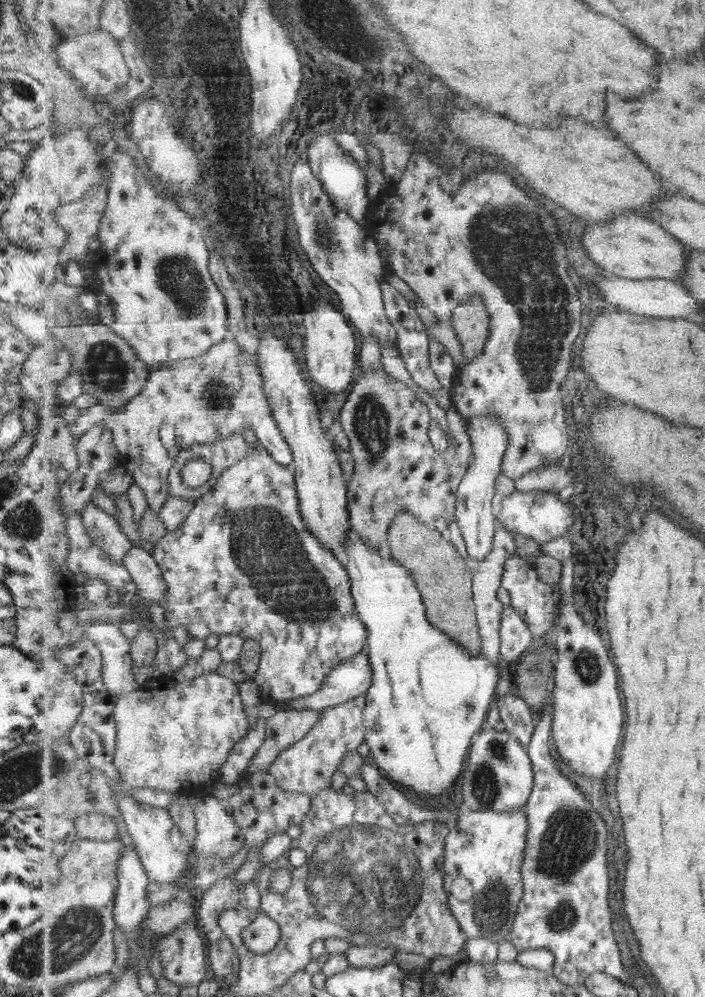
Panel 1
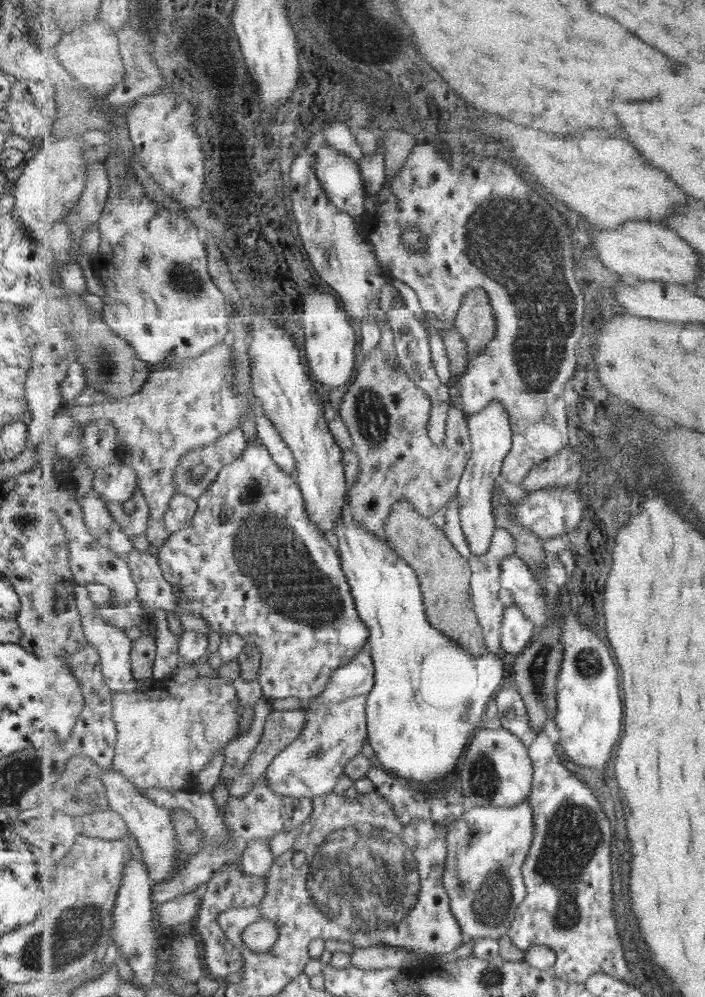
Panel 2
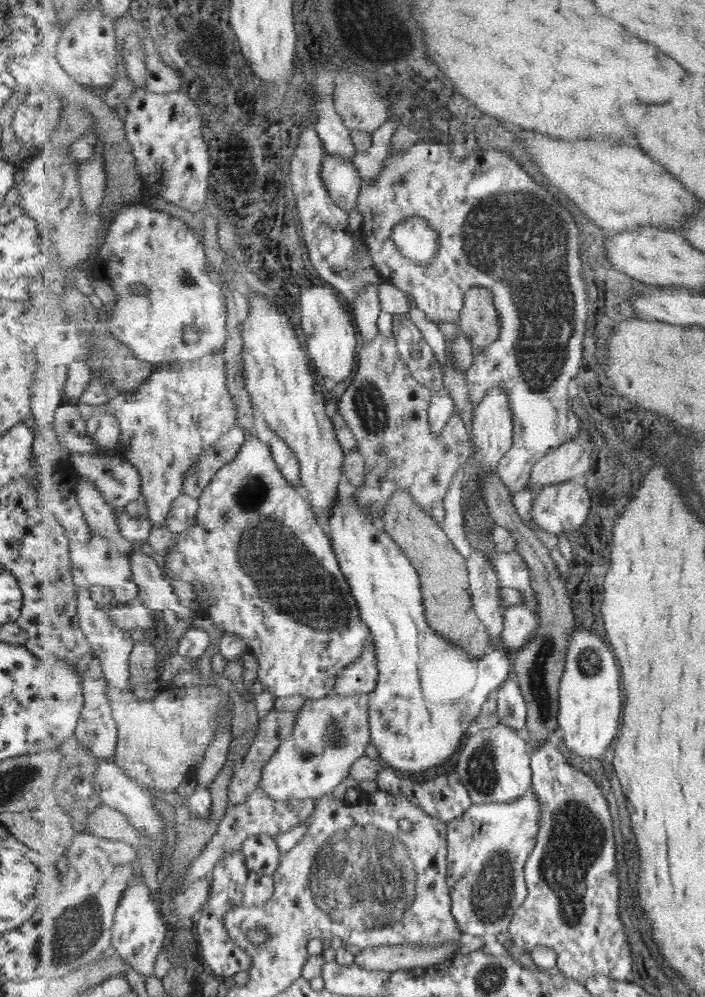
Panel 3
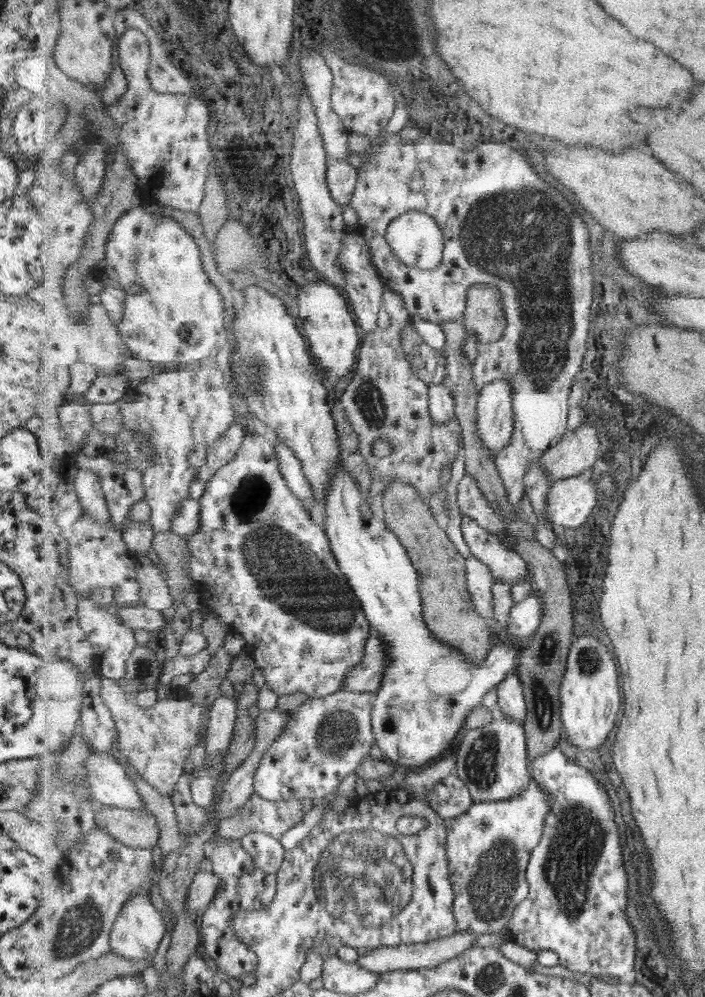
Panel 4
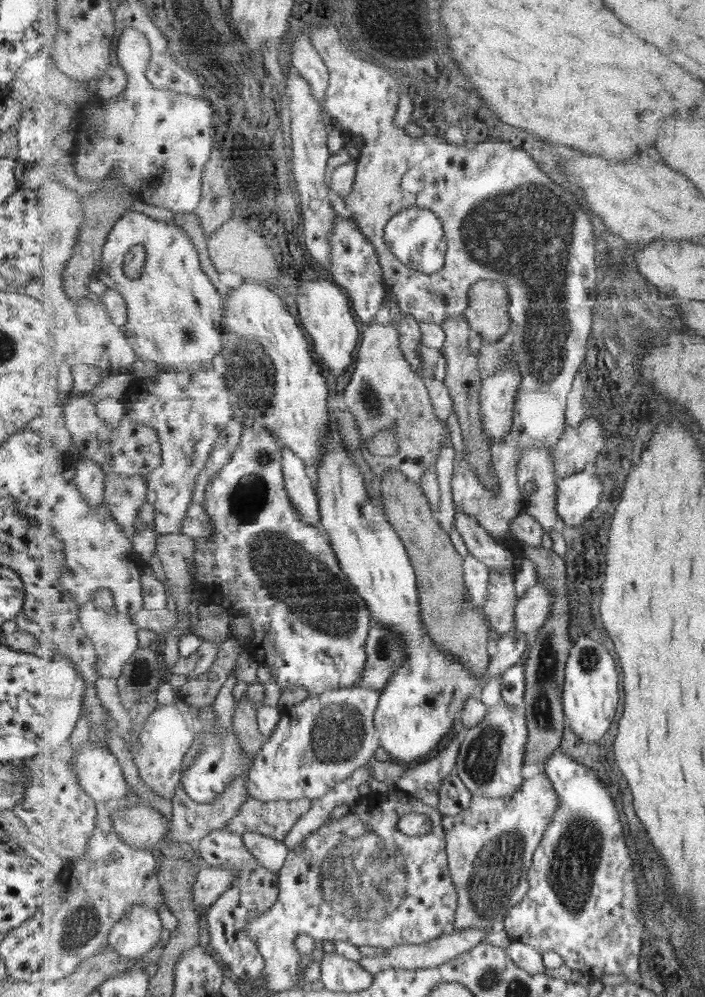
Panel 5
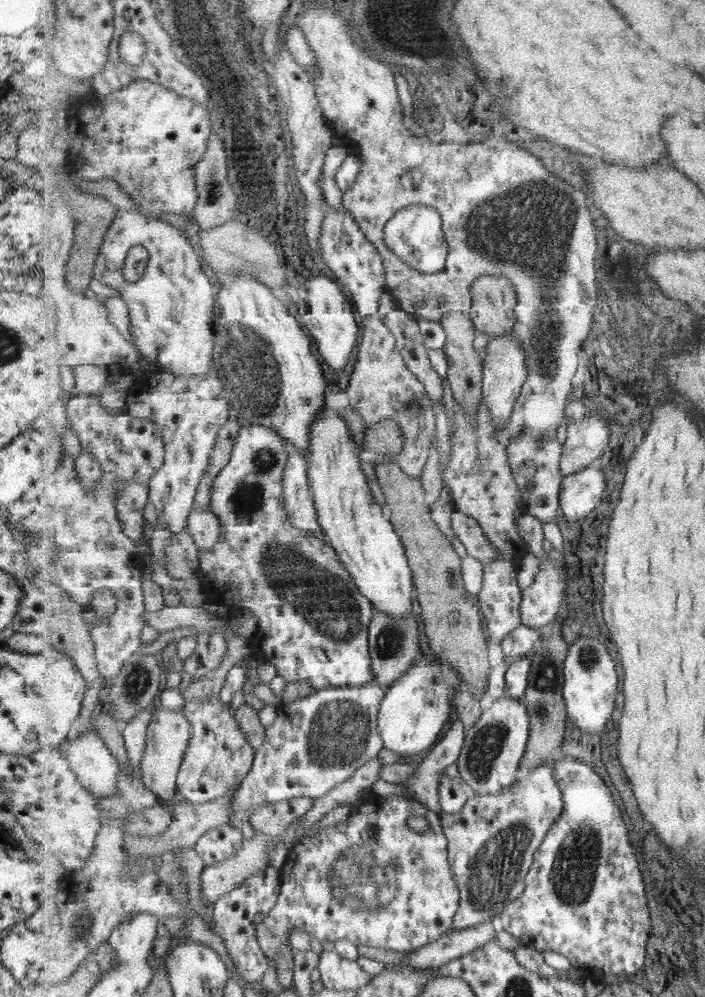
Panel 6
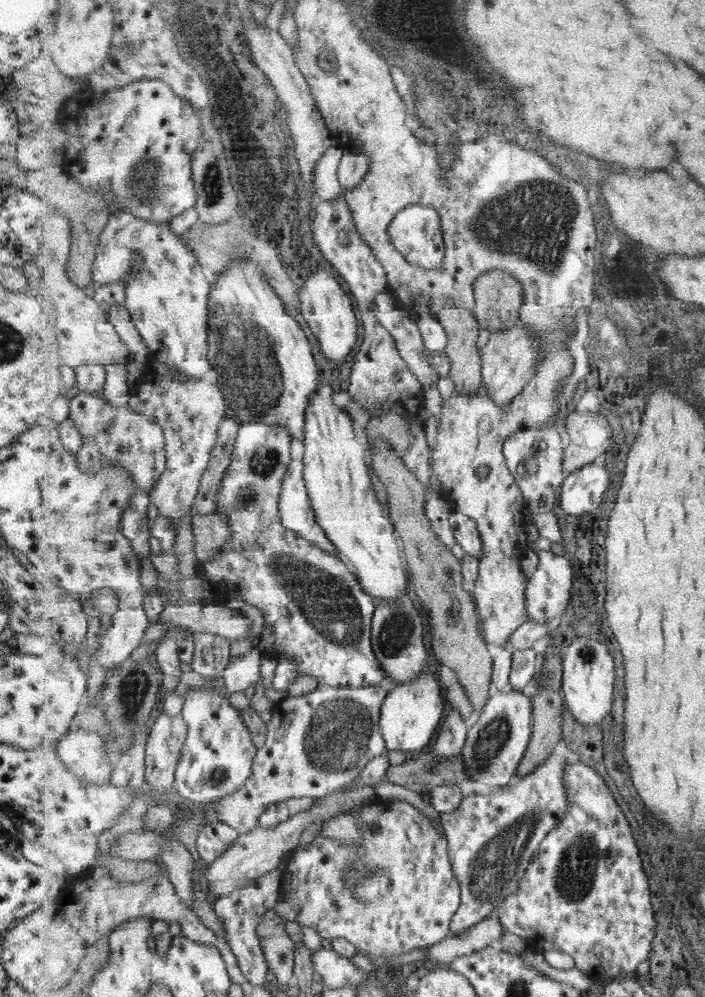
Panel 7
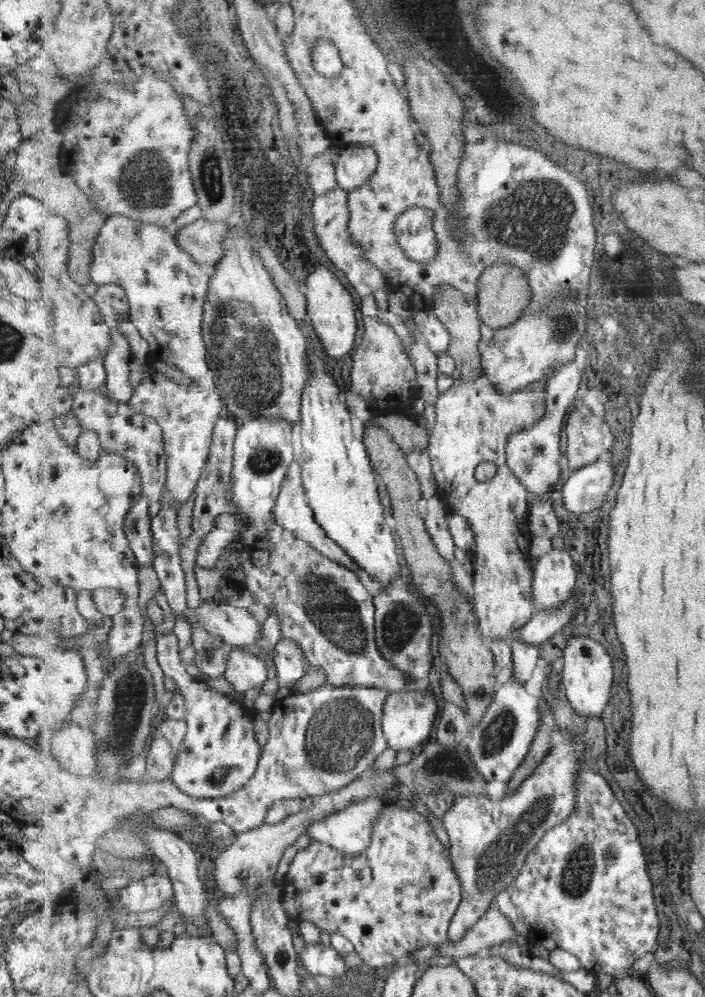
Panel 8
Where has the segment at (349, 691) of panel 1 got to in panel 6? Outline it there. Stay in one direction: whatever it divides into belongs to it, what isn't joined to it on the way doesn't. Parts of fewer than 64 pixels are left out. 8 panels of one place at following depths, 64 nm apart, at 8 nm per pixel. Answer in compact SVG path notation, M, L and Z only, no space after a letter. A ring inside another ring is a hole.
M374 610L368 638L369 650L373 658L373 672L377 676L374 682L387 689L403 673L415 667L416 660L423 655L421 647L417 644L417 632L419 632L419 626L414 614L411 614L409 618L405 616L393 618L387 612Z

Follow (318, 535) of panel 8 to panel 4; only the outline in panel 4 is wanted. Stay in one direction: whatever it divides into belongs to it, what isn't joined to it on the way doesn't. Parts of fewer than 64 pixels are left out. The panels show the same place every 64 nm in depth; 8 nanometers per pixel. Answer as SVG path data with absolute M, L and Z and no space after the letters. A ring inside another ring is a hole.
M280 440L275 446L281 473L284 475L289 487L297 497L306 502L306 508L313 511L312 508L316 507L315 494L313 493L312 483L309 482L308 476L304 474L303 463L297 458L294 450Z

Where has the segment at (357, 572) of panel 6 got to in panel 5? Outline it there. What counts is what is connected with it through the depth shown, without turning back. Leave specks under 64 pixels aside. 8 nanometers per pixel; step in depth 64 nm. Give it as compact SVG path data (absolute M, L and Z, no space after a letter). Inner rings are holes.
M334 421L324 448L326 454L322 466L317 469L320 521L341 568L367 604L372 620L399 632L407 648L405 661L395 675L389 677L377 707L376 728L381 747L393 761L402 764L422 762L448 741L469 698L478 698L491 678L501 679L509 668L524 660L535 635L523 634L515 629L500 637L498 651L481 676L465 667L461 657L445 653L430 637L425 638L428 634L426 629L423 630L419 586L411 558L399 534L385 518L381 506L370 504L363 476L353 464L352 454L345 448Z

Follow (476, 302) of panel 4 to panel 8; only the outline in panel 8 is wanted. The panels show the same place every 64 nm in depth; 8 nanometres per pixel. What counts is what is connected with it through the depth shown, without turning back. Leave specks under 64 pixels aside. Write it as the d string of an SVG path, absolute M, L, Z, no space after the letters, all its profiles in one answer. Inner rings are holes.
M493 264L479 277L478 314L482 322L494 331L515 324L531 304L532 298L533 288L528 275L513 264Z

